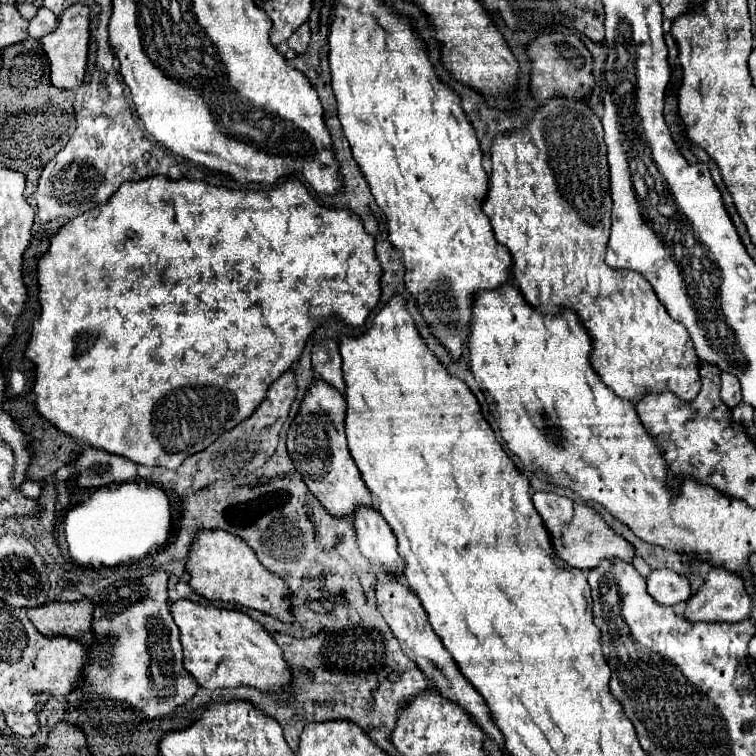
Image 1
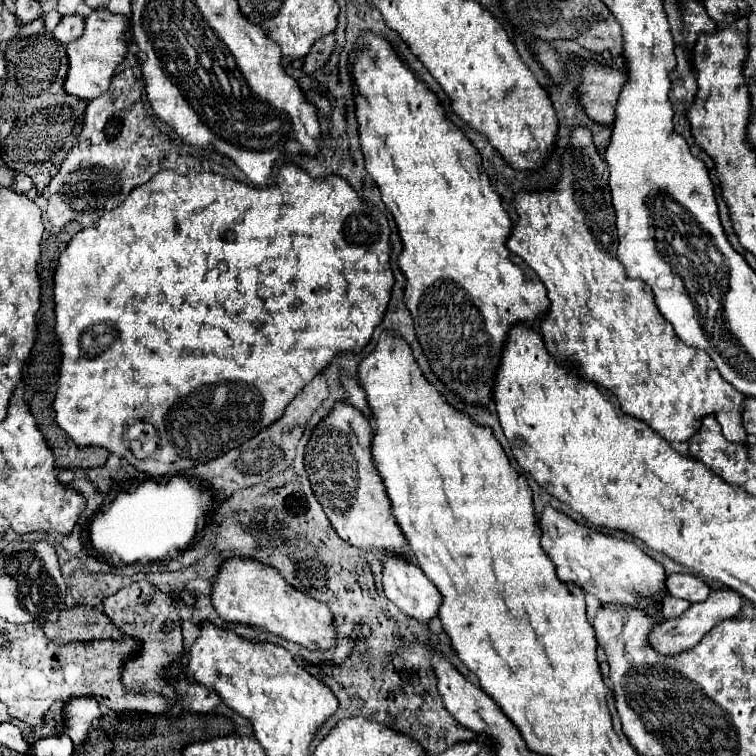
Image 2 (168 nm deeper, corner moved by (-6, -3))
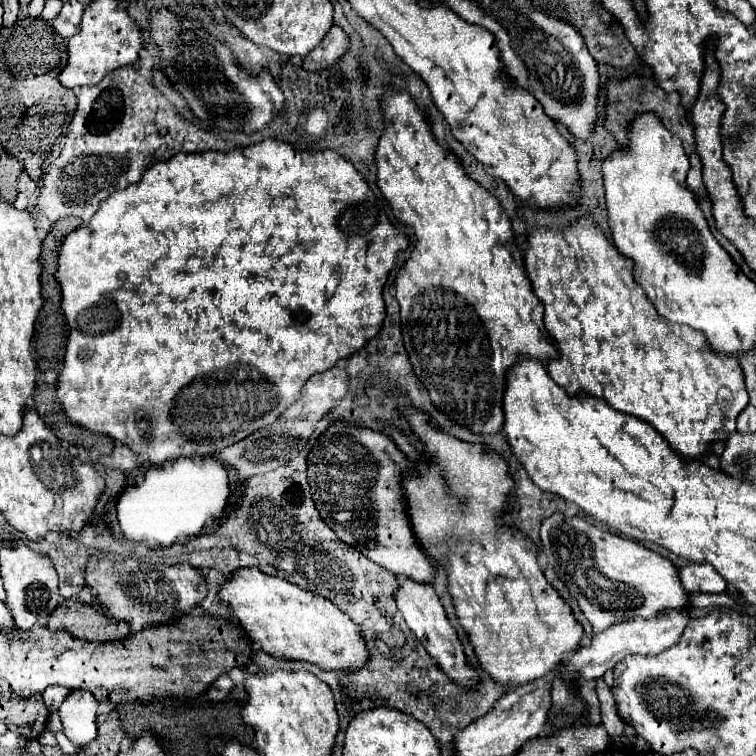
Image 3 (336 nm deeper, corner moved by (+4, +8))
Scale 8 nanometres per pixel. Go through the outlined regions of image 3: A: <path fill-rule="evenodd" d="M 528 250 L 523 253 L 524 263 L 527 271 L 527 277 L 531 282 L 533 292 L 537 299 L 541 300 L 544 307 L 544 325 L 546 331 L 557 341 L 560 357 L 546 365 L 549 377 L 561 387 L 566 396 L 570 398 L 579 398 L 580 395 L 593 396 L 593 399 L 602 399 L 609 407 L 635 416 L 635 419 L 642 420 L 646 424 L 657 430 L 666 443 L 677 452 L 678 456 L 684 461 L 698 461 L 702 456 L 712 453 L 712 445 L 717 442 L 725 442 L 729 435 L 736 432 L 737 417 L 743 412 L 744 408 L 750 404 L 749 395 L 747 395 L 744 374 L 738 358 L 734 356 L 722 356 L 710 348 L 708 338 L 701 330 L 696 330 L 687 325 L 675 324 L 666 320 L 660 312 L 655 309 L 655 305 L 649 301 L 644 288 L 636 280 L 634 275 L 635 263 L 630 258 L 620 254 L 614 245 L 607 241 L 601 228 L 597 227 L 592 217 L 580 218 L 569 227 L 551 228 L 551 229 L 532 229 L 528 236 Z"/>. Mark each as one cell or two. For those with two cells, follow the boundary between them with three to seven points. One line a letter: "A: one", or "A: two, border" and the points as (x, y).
A: one

